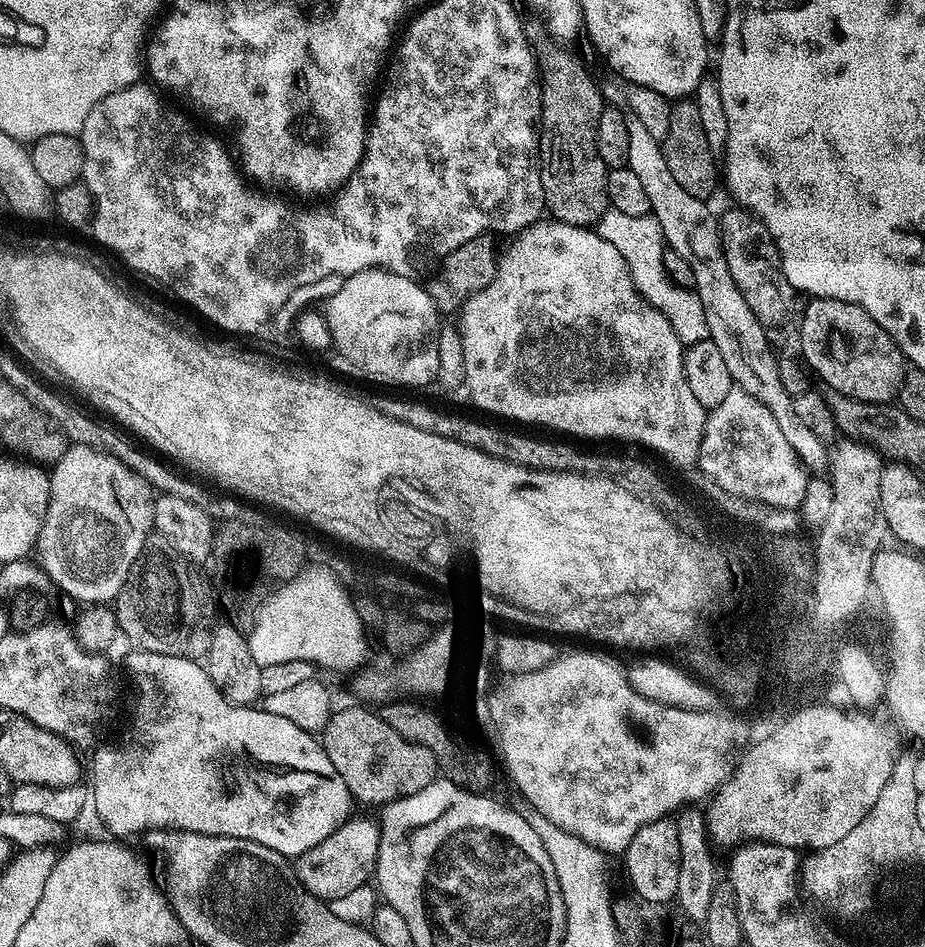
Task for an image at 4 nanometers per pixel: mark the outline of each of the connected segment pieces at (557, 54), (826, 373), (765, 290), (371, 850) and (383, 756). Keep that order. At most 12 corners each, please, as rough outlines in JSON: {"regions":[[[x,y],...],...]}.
{"regions":[[[531,37],[540,73],[540,177],[551,219],[595,225],[606,106],[588,68]],[[812,298],[800,352],[827,387],[897,399],[904,353],[862,306]],[[718,216],[726,266],[746,306],[773,330],[794,290],[764,221]],[[353,815],[295,861],[306,891],[344,900],[376,871],[380,825]],[[333,711],[326,754],[353,801],[434,783],[429,748],[375,711]]]}

